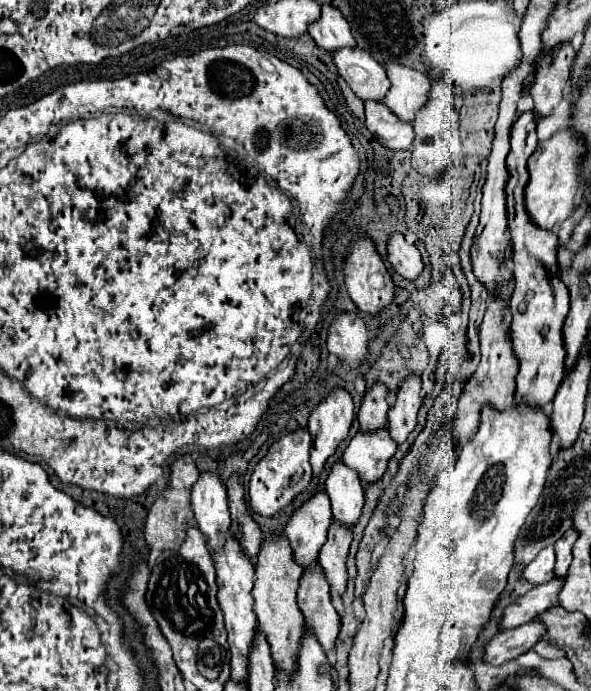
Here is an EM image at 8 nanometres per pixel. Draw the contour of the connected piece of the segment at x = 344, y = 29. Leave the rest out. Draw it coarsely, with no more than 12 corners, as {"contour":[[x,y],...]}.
{"contour":[[323,4],[309,34],[319,48],[353,48],[349,22]]}

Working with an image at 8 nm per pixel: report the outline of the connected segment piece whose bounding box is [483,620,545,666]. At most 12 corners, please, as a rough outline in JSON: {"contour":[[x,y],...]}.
{"contour":[[539,620],[503,630],[483,646],[501,666],[543,638]]}

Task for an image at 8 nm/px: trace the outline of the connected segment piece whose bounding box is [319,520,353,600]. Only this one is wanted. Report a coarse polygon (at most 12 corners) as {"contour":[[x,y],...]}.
{"contour":[[331,520],[319,562],[331,584],[341,600],[347,586],[345,560],[351,530]]}

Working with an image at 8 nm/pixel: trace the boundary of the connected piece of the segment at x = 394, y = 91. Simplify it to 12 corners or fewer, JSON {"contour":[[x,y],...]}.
{"contour":[[397,62],[383,66],[391,82],[383,104],[413,122],[427,102],[429,78]]}

